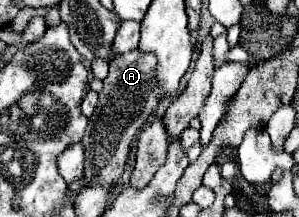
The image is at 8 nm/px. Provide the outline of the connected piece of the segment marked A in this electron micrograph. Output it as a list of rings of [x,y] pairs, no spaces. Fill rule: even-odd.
[[[140,48],[130,50],[128,54],[120,54],[110,60],[110,72],[104,78],[104,88],[98,94],[98,104],[90,122],[86,126],[86,134],[82,138],[86,150],[86,168],[84,176],[90,184],[100,186],[116,186],[122,170],[126,166],[130,144],[136,132],[148,122],[162,100],[162,88],[156,84],[156,56],[142,54]]]

